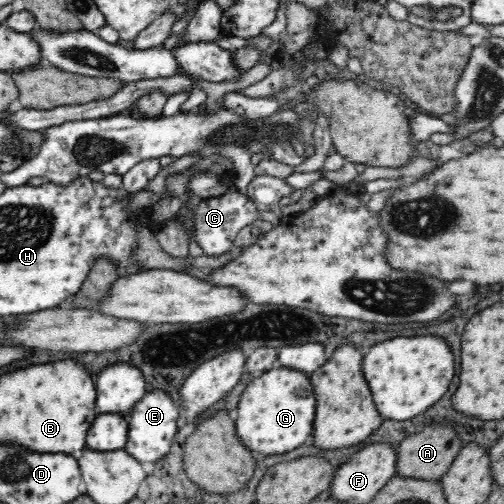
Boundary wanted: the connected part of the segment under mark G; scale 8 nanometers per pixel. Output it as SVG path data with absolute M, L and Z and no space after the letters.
M276 365L248 382L238 404L236 432L240 440L254 452L272 458L284 458L286 454L306 442L313 432L316 416L315 390L310 377L301 370Z

